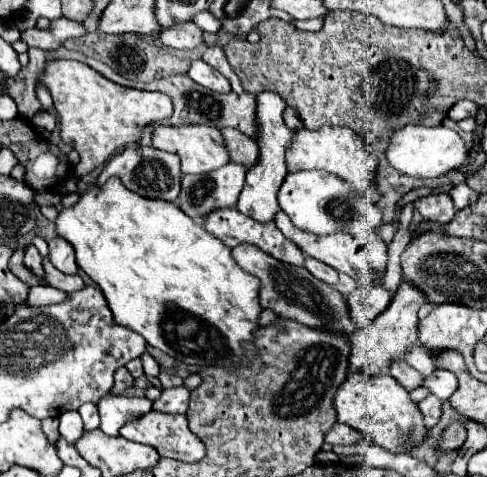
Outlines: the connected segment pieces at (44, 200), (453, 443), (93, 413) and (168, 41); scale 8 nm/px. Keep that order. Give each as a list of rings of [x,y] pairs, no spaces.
[[[35,192],[35,203],[38,206],[49,206],[49,205],[57,205],[60,203],[63,194],[61,196],[58,193],[53,194],[52,192]]]
[[[455,422],[443,432],[443,438],[441,438],[441,444],[437,450],[439,452],[453,452],[463,446],[465,438],[467,438],[467,430],[459,422]]]
[[[83,404],[79,408],[79,414],[83,418],[83,424],[85,424],[85,430],[95,430],[99,428],[99,412],[97,412],[97,406],[95,404]]]
[[[183,22],[179,26],[171,26],[165,28],[157,34],[157,38],[171,48],[179,48],[179,50],[193,50],[197,46],[203,44],[203,30],[199,26],[195,26],[193,22]]]

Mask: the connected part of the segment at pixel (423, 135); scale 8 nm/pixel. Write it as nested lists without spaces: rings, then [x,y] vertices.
[[[409,124],[391,136],[391,144],[387,150],[389,164],[395,170],[399,170],[401,174],[407,174],[413,178],[445,176],[451,170],[459,170],[461,166],[465,166],[467,156],[469,156],[469,150],[465,148],[463,138],[447,126],[427,128],[427,126],[419,126],[419,124]]]

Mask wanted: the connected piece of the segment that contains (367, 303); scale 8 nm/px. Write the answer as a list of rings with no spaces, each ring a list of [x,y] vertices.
[[[383,284],[357,286],[355,292],[347,298],[351,318],[357,322],[359,328],[369,326],[369,322],[373,322],[373,318],[377,318],[377,314],[381,314],[389,306],[393,294],[395,292],[387,290]]]

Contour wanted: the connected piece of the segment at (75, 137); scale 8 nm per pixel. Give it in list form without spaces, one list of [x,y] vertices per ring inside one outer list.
[[[49,60],[43,74],[39,82],[51,90],[53,106],[61,118],[61,138],[81,156],[75,166],[77,178],[105,164],[117,150],[137,144],[145,126],[157,126],[173,114],[173,104],[167,94],[123,88],[75,60]]]

